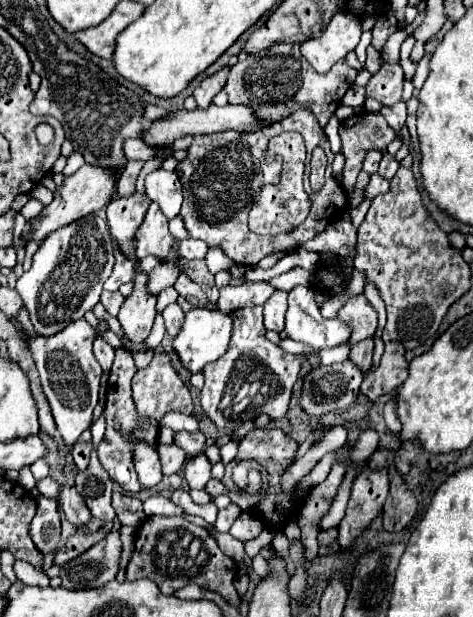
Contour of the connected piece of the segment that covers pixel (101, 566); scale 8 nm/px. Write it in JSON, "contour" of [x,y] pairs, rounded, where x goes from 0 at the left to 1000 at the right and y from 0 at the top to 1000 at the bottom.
{"contour":[[[235,859],[214,878],[129,917],[129,950],[142,956],[209,953],[243,940],[256,911],[256,862]]]}

